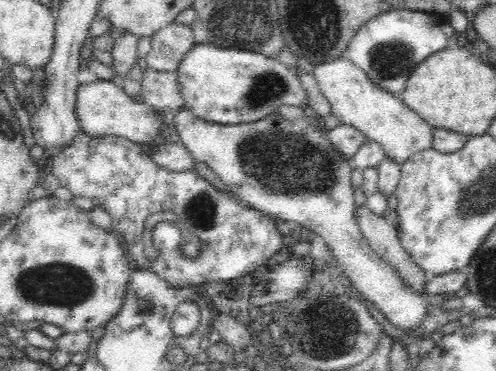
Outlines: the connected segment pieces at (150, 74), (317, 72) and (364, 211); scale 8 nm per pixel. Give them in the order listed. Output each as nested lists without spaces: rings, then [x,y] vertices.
[[[144,67],[139,95],[144,103],[161,114],[171,115],[185,105],[177,75],[173,72],[158,72]]]
[[[346,55],[314,64],[312,76],[320,93],[330,102],[331,114],[337,116],[342,125],[362,132],[365,140],[380,144],[385,156],[394,162],[404,164],[417,152],[431,148],[434,127],[404,104],[398,95],[372,82]]]
[[[365,205],[355,209],[355,218],[371,250],[396,270],[412,290],[422,293],[429,274],[402,247],[396,227],[373,214]]]

